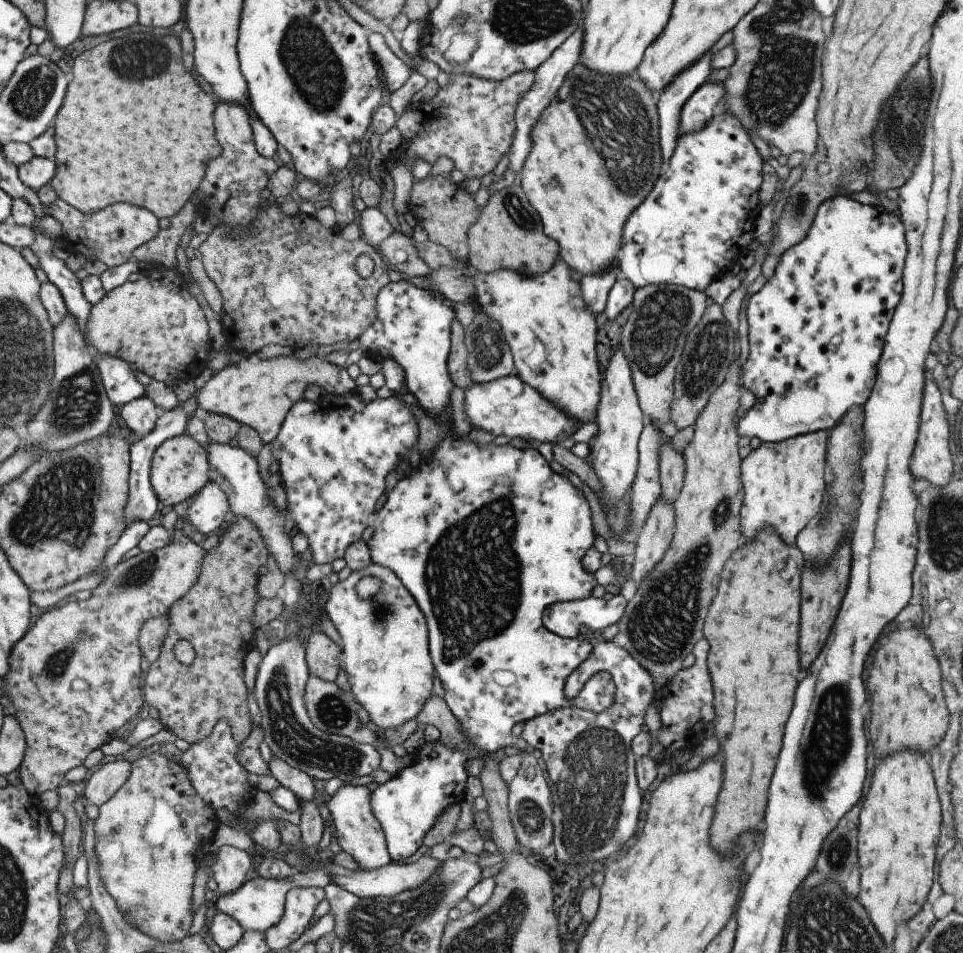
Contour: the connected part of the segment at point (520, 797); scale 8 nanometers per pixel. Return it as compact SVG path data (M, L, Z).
M525 749L521 763L516 774L508 784L506 805L512 829L518 844L533 852L545 850L552 842L552 798L543 778L543 772L537 765L536 759L531 756L530 751Z

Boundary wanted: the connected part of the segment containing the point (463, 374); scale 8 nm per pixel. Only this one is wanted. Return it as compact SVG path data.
M453 317L450 325L450 349L446 367L454 386L466 389L473 386L475 382L473 379L470 379L470 374L467 372L466 367L467 349L463 340L465 327L461 326L455 317Z

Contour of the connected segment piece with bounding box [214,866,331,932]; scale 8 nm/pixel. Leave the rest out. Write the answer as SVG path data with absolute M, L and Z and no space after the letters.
M319 866L319 868L309 870L305 873L295 872L286 879L281 878L281 880L274 878L262 879L258 876L248 881L243 881L243 884L239 888L236 888L229 894L217 894L214 907L217 913L226 914L233 920L236 920L244 931L265 932L273 924L277 924L277 921L282 917L284 898L288 890L295 887L323 888L329 884L331 884L331 878L329 878L325 866Z

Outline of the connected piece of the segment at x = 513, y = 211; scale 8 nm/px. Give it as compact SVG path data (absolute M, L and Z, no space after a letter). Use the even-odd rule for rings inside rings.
M519 181L513 182L510 186L501 188L493 192L487 199L486 204L481 208L478 217L473 224L467 229L467 258L469 268L477 269L479 272L488 273L496 268L506 268L517 271L522 275L535 276L535 274L543 274L547 272L547 268L551 268L559 246L555 244L555 240L547 238L541 232L542 222L537 211L529 204Z

